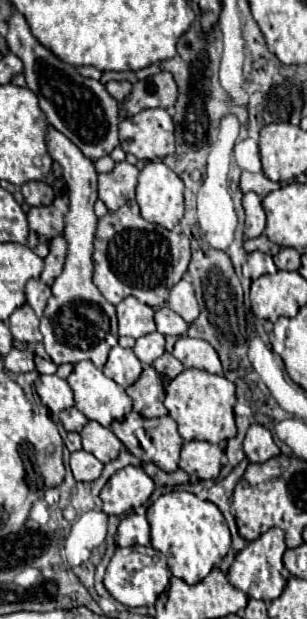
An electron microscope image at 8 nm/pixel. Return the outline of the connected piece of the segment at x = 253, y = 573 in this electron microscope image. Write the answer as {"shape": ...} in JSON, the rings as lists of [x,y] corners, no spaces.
{"shape":[[[272,527],[270,531],[266,531],[264,535],[260,535],[256,541],[248,543],[246,549],[242,549],[234,563],[230,565],[230,571],[228,571],[228,579],[230,583],[244,591],[248,597],[252,599],[262,599],[262,601],[274,601],[280,597],[282,589],[286,587],[288,579],[290,579],[290,573],[288,569],[284,567],[282,563],[282,555],[286,551],[286,543],[284,543],[284,531],[278,529],[278,527]]]}

